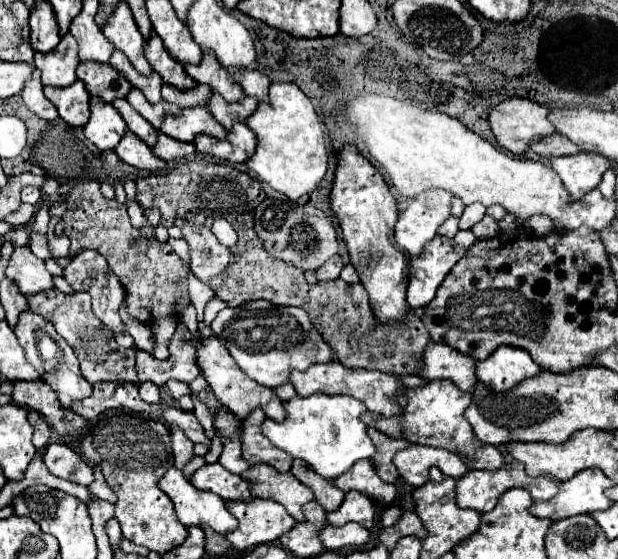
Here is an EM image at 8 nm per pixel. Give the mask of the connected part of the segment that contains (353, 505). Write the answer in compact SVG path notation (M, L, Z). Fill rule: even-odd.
M351 490L345 494L339 510L327 514L327 520L333 526L343 526L347 522L359 522L361 526L371 528L375 522L375 506L371 498L365 498L365 494Z

